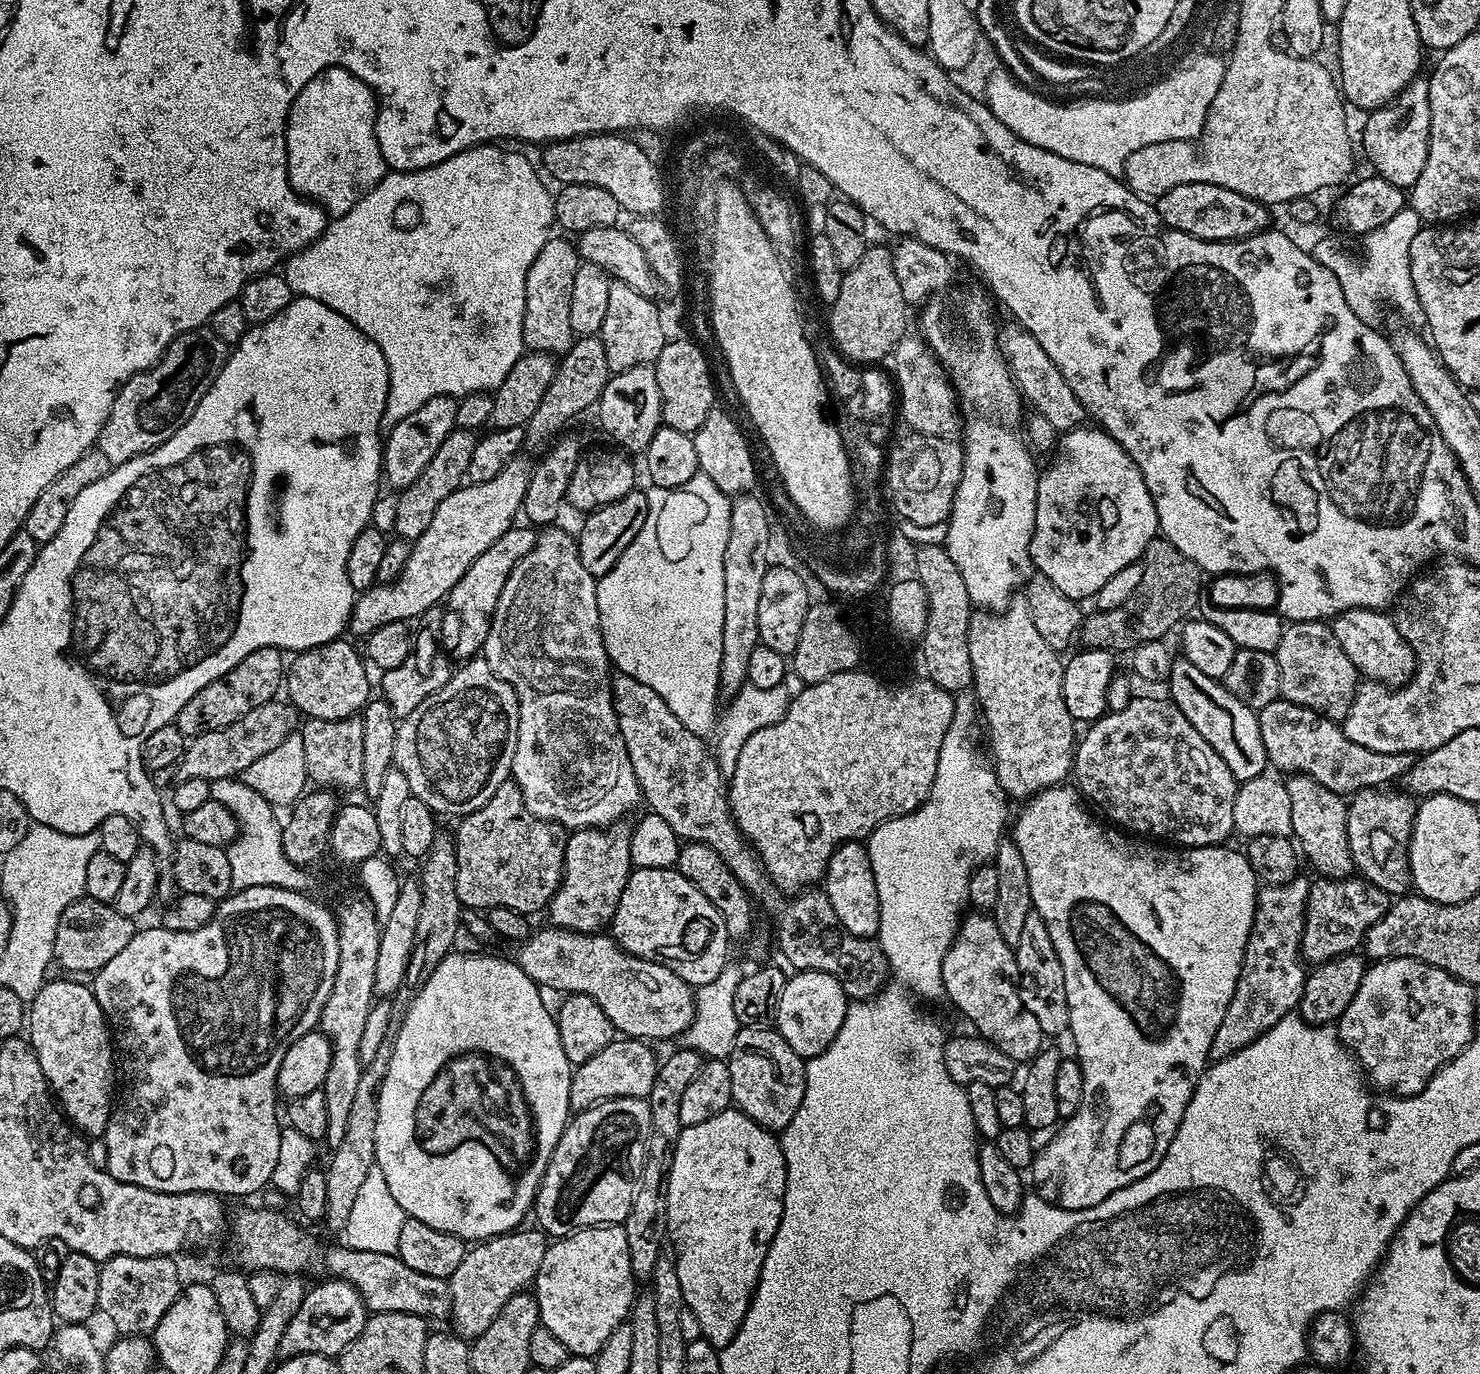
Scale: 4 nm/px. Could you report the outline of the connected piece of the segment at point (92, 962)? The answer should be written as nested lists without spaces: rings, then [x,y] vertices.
[[[81,898],[75,900],[62,914],[58,922],[58,934],[54,934],[54,960],[64,967],[65,973],[74,970],[86,970],[95,974],[99,968],[106,966],[126,947],[126,942],[138,931],[133,917],[118,914],[112,904],[103,904],[97,900]]]

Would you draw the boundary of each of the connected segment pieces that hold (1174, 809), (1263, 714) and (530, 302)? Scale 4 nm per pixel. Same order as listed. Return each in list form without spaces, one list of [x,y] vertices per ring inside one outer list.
[[[1137,695],[1131,699],[1129,705],[1124,710],[1108,712],[1101,716],[1099,720],[1087,725],[1088,733],[1085,736],[1083,733],[1079,737],[1074,749],[1075,787],[1089,801],[1092,799],[1104,811],[1112,819],[1109,821],[1113,825],[1119,826],[1129,833],[1139,834],[1144,838],[1155,838],[1160,842],[1171,842],[1173,845],[1185,848],[1201,848],[1202,846],[1214,846],[1215,844],[1223,845],[1227,841],[1224,839],[1230,834],[1233,835],[1234,832],[1234,798],[1236,797],[1238,787],[1234,774],[1230,774],[1230,769],[1226,767],[1226,762],[1222,762],[1222,758],[1218,758],[1218,754],[1214,754],[1210,742],[1206,742],[1206,738],[1202,738],[1202,734],[1198,734],[1198,730],[1194,730],[1194,726],[1190,726],[1186,714],[1182,714],[1182,710],[1178,710],[1178,706],[1173,704],[1171,699],[1155,700],[1152,696],[1139,696]]]
[[[1283,698],[1258,710],[1258,726],[1262,730],[1262,746],[1266,746],[1268,763],[1273,769],[1277,768],[1277,773],[1309,776],[1314,778],[1314,782],[1322,782],[1326,790],[1341,794],[1391,785],[1388,784],[1391,780],[1399,781],[1414,763],[1410,752],[1382,754],[1378,750],[1366,750],[1366,746],[1350,742],[1337,721],[1328,720],[1306,706],[1298,706]]]
[[[553,235],[544,243],[526,274],[524,342],[534,352],[563,354],[570,350],[574,339],[570,326],[570,290],[574,290],[574,274],[582,261],[575,243],[560,236]]]

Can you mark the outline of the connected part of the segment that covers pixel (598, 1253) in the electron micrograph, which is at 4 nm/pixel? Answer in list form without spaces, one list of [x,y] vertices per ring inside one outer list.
[[[600,1224],[597,1228],[579,1228],[577,1232],[569,1232],[567,1236],[553,1239],[542,1258],[542,1266],[538,1266],[538,1274],[534,1281],[534,1295],[538,1302],[538,1310],[540,1311],[540,1323],[543,1328],[550,1330],[550,1334],[557,1336],[562,1342],[562,1346],[566,1346],[569,1354],[573,1356],[591,1356],[594,1358],[600,1353],[602,1346],[606,1346],[606,1338],[610,1338],[610,1334],[614,1334],[614,1330],[618,1330],[618,1326],[627,1321],[628,1313],[632,1311],[632,1301],[638,1295],[636,1287],[638,1287],[638,1281],[632,1274],[630,1246],[626,1246],[626,1230],[623,1224]]]

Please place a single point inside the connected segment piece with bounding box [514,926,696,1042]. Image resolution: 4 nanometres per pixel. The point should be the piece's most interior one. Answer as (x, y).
(644, 1000)

